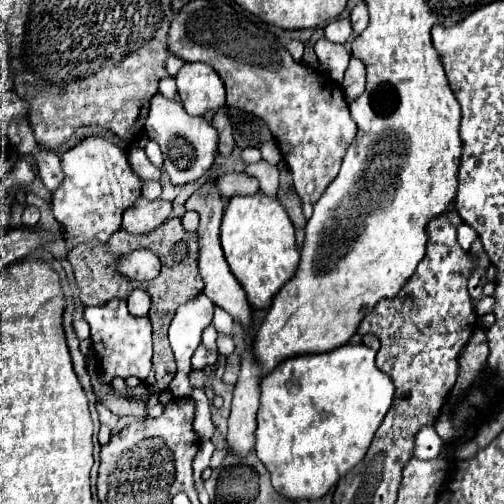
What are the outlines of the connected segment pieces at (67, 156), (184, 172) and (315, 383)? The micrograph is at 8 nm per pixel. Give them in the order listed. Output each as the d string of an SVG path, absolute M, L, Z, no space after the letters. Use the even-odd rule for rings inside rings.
M87 138L61 156L61 166L65 172L65 180L53 192L51 204L53 204L55 220L61 222L63 230L73 238L73 242L67 242L67 248L71 250L73 246L83 244L83 242L107 242L109 236L121 228L123 210L129 208L141 194L141 180L133 174L127 162L125 150L121 150L119 146L115 146L113 142L105 138Z
M155 94L145 122L145 132L151 140L155 140L161 146L165 160L163 170L173 186L185 186L189 182L195 182L203 174L207 174L209 168L213 166L217 144L219 144L217 130L203 116L187 114L181 102Z
M345 344L325 354L297 356L285 360L261 380L261 406L257 412L257 456L271 474L273 488L289 500L319 500L365 456L383 416L387 414L395 388L375 364L375 352L363 344Z

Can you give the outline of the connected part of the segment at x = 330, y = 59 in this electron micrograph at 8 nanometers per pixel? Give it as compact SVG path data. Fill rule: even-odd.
M321 38L315 44L315 54L317 54L319 62L325 68L329 68L329 76L339 84L343 80L347 66L349 66L351 54L343 48L343 44L335 44L335 42L329 42L325 38Z

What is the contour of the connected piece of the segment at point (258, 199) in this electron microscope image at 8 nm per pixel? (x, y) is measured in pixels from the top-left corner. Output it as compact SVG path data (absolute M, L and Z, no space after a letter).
M263 192L253 196L233 196L229 200L221 224L221 246L233 276L243 286L247 302L255 310L269 308L275 292L295 276L299 266L295 226L283 206Z

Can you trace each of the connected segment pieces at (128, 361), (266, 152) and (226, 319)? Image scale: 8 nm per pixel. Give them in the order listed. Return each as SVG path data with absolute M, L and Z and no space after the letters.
M111 300L103 306L85 306L83 318L89 322L91 342L101 360L101 380L105 384L111 384L113 378L147 378L151 372L151 322L147 316L135 318L129 314L125 300Z
M271 140L271 142L263 142L261 144L261 154L263 154L263 160L267 160L269 164L277 164L281 160L281 152L279 152L279 146Z
M215 308L215 316L213 316L213 326L215 326L215 330L217 330L217 334L221 334L221 336L233 336L233 324L235 324L235 320L233 320L233 316L229 316L223 308Z

